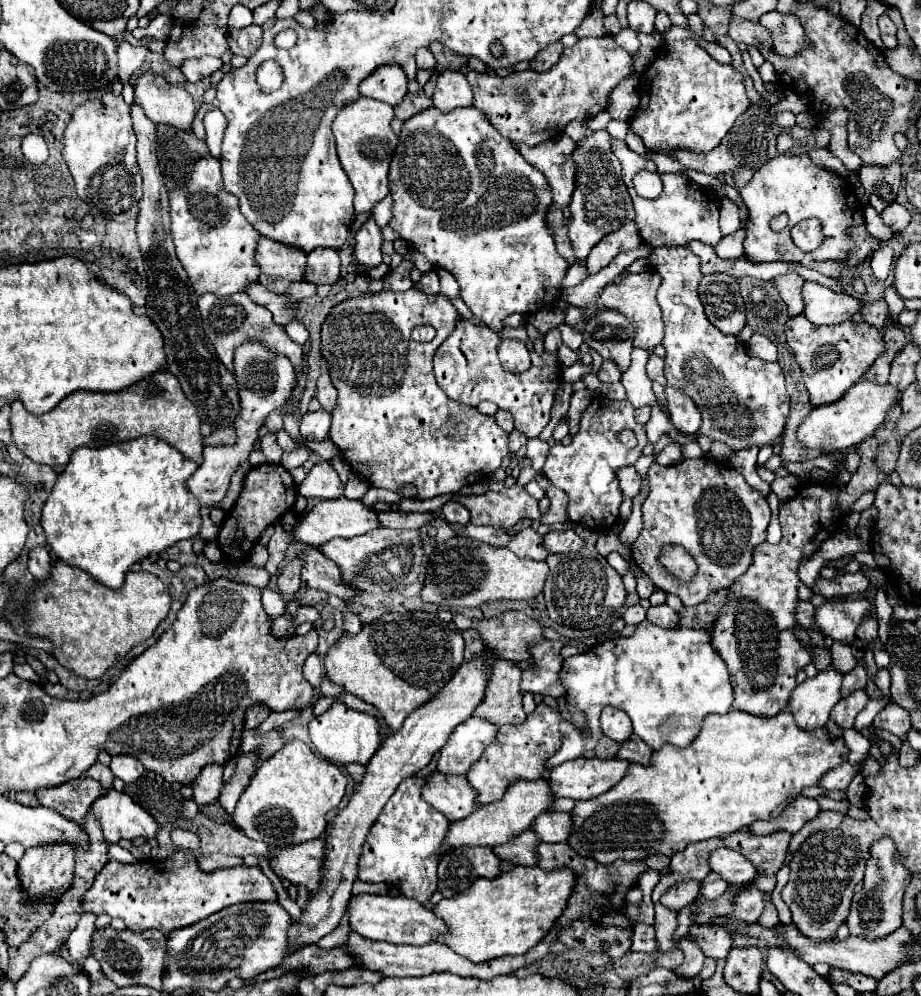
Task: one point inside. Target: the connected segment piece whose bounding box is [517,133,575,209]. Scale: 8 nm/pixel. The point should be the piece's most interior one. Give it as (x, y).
(553, 159)

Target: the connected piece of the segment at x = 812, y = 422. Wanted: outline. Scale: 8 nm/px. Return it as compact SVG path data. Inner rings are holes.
M861 379L837 403L813 407L813 411L801 423L797 437L805 447L819 449L823 453L847 451L849 447L861 443L863 439L867 439L871 435L875 435L875 431L885 423L887 413L895 405L899 405L899 389L895 385L891 385L891 383L879 385L875 381Z

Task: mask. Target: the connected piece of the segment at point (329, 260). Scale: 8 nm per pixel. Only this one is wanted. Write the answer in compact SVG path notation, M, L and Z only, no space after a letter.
M315 249L307 255L305 279L317 285L335 283L339 279L339 255L333 249Z

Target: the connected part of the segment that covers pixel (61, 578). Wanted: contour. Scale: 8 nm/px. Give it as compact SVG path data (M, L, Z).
M55 561L51 569L51 579L45 585L37 585L27 609L25 609L25 623L31 635L35 637L49 637L55 645L53 657L73 671L75 675L87 679L99 679L107 669L111 669L119 659L123 659L131 647L147 641L157 625L167 617L171 607L171 593L167 585L147 571L129 571L121 589L109 589L99 583L93 575L87 575L83 569L75 569L65 565L63 561Z

